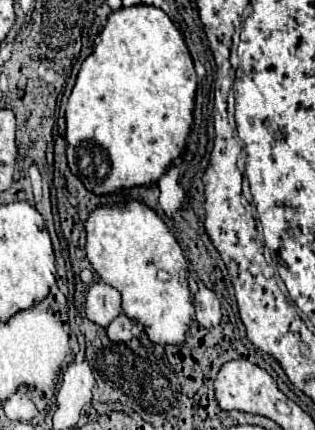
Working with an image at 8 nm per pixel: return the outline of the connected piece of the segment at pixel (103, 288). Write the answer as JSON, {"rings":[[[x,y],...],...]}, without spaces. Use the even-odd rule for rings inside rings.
{"rings":[[[99,280],[87,292],[85,312],[89,320],[107,328],[109,322],[121,314],[121,294],[113,286]]]}

